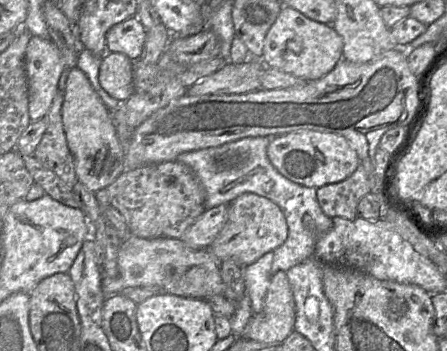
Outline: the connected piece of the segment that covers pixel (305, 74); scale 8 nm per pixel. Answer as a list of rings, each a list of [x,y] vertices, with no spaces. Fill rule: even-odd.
[[[283,6],[276,21],[268,30],[263,45],[262,62],[301,80],[317,80],[342,60],[343,39],[332,25],[314,21],[298,10]]]

